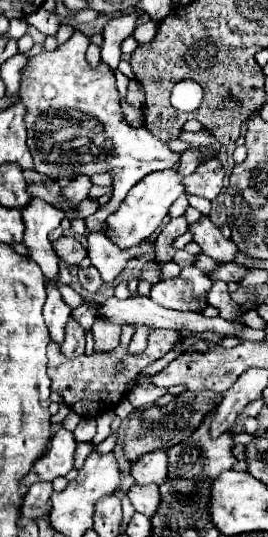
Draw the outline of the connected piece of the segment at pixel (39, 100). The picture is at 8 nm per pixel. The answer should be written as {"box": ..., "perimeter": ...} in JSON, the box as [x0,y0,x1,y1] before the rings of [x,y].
{"box":[21,30,173,233],"perimeter":[[[75,30],[71,39],[55,51],[45,51],[41,55],[35,55],[29,59],[25,67],[25,77],[23,77],[23,87],[21,87],[21,97],[23,103],[27,105],[27,147],[33,155],[33,169],[45,175],[53,177],[77,177],[77,175],[95,175],[103,171],[113,173],[113,197],[100,207],[93,215],[85,219],[87,233],[91,231],[101,231],[106,225],[107,217],[114,213],[121,201],[125,199],[127,191],[141,181],[145,175],[153,171],[161,171],[165,167],[173,167],[173,151],[155,135],[151,135],[145,127],[129,127],[123,119],[121,103],[119,103],[119,91],[117,91],[117,81],[113,71],[109,69],[107,63],[99,63],[97,67],[89,65],[85,59],[89,39],[79,31]]]}

